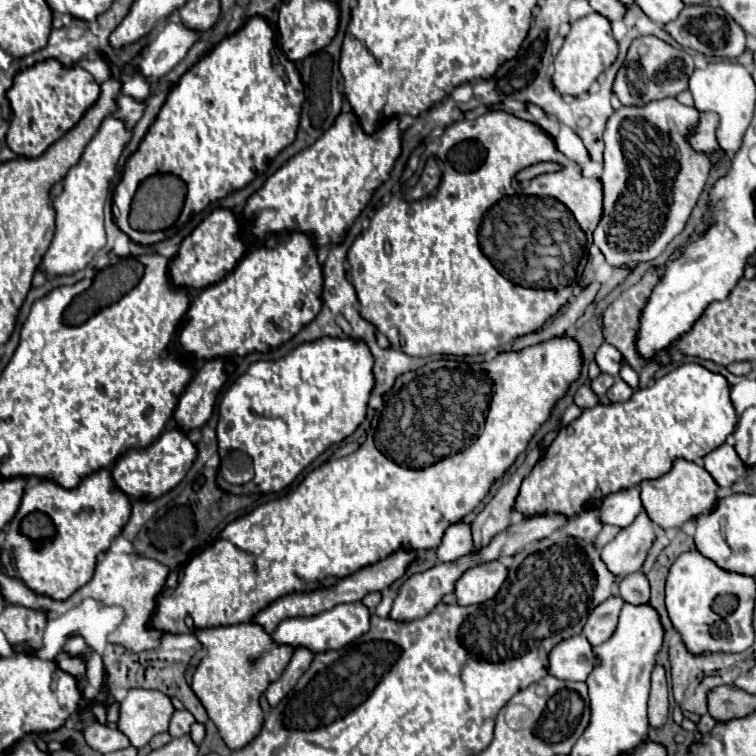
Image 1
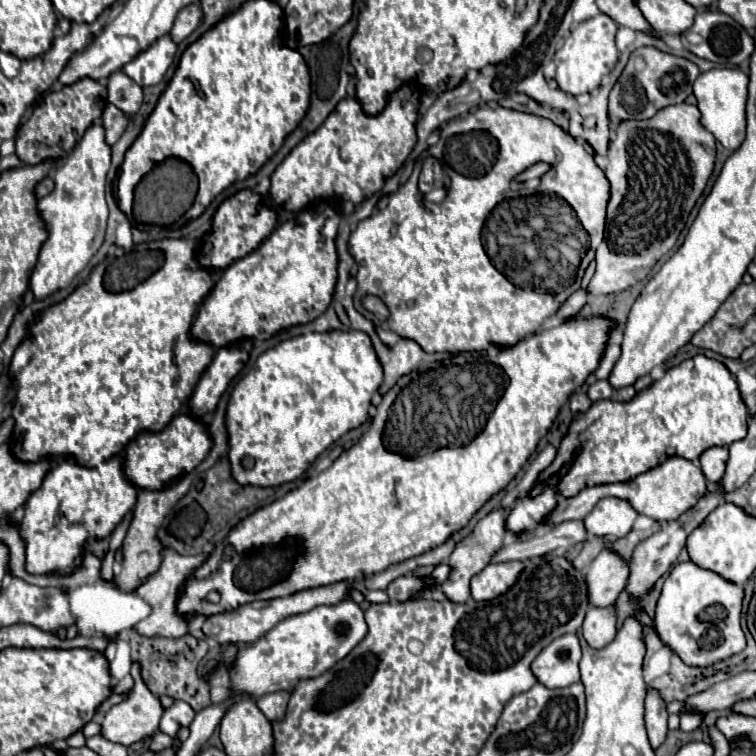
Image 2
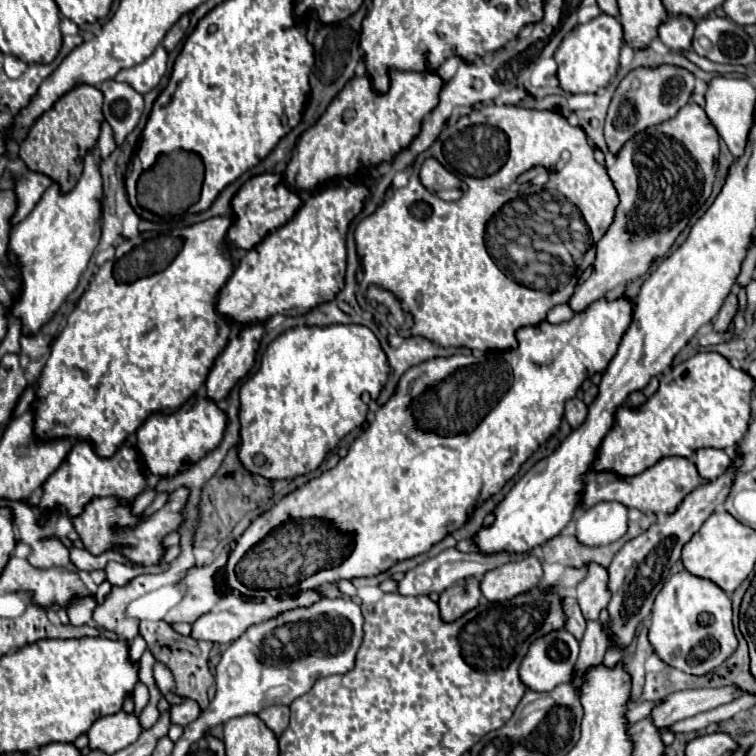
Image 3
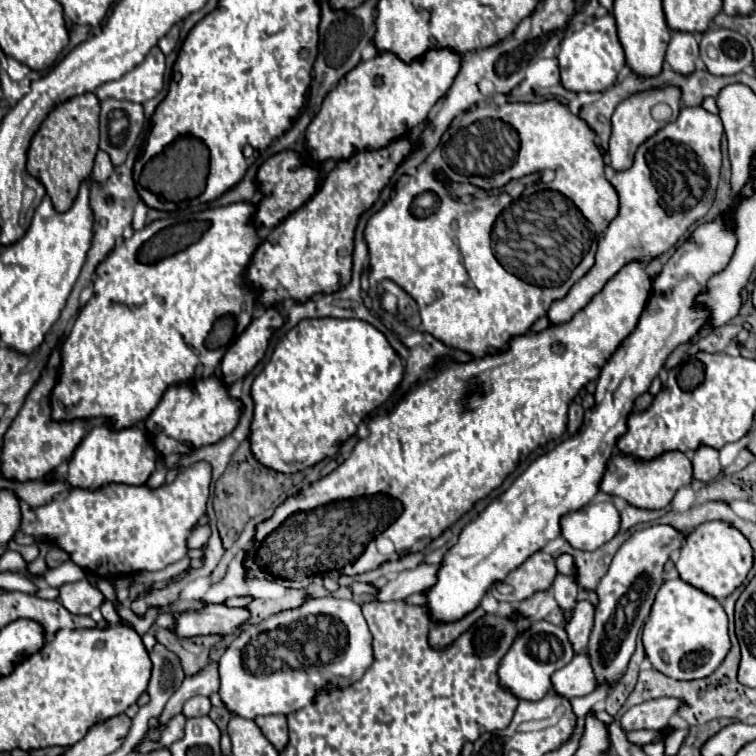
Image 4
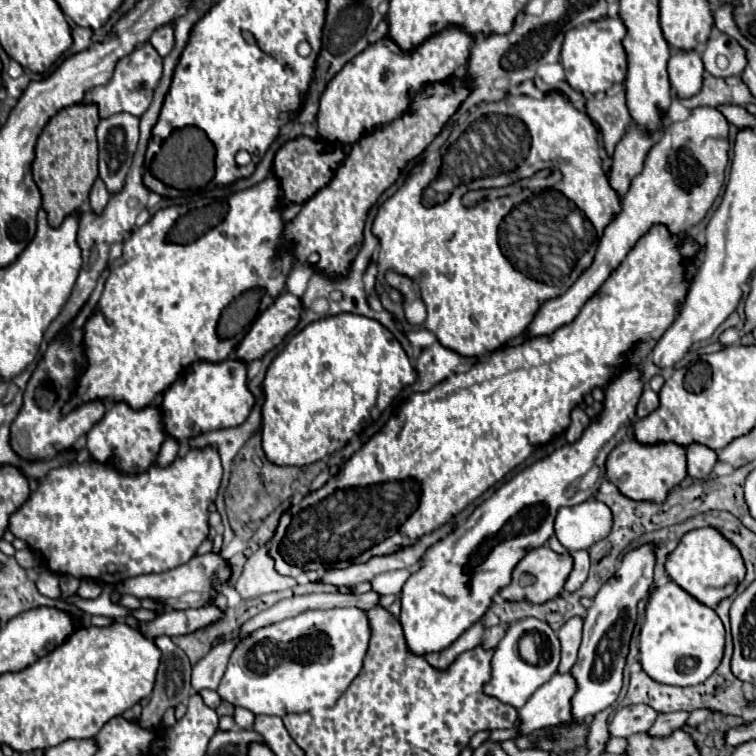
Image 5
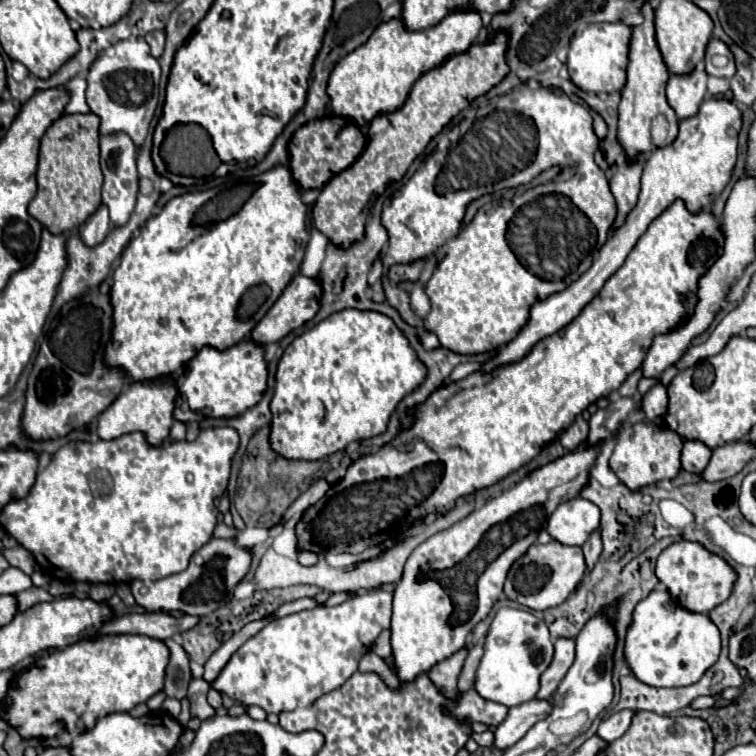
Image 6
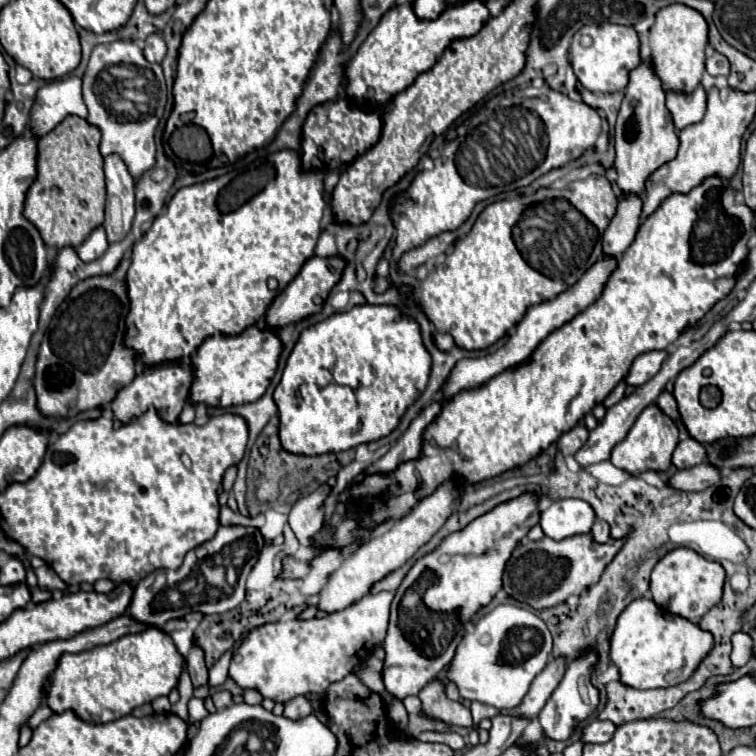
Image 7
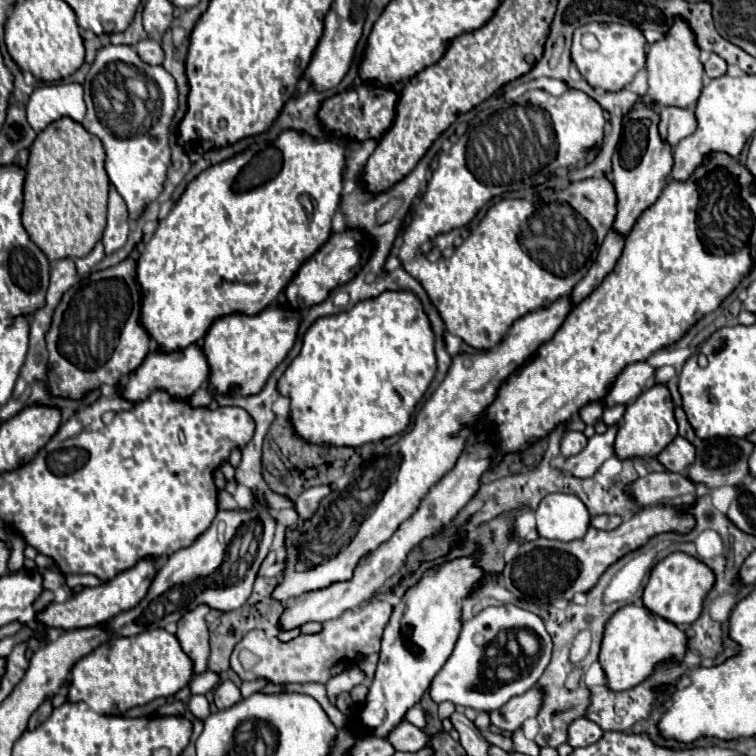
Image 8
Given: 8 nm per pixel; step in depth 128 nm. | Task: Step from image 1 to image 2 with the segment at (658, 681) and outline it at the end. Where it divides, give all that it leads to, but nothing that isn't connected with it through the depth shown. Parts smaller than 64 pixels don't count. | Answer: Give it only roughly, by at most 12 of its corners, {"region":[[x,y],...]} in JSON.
{"region":[[656,690],[646,696],[646,730],[652,748],[668,732],[668,710]]}

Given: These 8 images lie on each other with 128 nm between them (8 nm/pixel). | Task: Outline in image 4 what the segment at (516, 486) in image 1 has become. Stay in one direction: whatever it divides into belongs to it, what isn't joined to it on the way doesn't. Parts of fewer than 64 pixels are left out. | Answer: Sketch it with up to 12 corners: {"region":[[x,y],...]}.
{"region":[[482,606],[460,618],[460,622],[434,622],[430,626],[430,644],[448,646],[484,610]]}

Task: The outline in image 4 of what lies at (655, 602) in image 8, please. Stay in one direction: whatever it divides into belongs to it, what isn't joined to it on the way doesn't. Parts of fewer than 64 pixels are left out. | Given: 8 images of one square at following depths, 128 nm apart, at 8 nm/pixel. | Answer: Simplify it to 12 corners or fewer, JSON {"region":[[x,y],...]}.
{"region":[[732,524],[696,526],[680,550],[684,582],[718,600],[742,586],[754,562]]}

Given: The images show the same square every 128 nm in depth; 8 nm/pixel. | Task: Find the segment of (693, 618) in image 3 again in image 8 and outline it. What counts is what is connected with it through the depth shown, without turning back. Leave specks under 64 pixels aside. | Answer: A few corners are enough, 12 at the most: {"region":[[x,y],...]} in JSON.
{"region":[[642,604],[606,624],[600,664],[612,690],[682,662],[688,636]]}

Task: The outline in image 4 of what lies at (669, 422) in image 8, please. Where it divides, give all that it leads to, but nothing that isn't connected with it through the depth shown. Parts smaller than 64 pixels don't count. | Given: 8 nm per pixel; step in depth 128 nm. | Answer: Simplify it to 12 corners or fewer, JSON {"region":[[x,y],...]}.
{"region":[[684,452],[612,454],[600,492],[660,510],[692,482]]}

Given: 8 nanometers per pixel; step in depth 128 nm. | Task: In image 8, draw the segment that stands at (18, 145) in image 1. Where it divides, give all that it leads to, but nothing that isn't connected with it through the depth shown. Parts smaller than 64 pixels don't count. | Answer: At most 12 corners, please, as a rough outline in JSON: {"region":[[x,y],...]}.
{"region":[[72,118],[30,148],[22,224],[50,260],[106,226],[100,138]]}

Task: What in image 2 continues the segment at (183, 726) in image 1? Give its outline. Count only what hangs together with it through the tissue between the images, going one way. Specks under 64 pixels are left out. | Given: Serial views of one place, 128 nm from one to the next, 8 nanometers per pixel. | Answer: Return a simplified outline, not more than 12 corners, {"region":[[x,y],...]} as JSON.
{"region":[[178,700],[164,712],[160,730],[176,738],[196,712]]}

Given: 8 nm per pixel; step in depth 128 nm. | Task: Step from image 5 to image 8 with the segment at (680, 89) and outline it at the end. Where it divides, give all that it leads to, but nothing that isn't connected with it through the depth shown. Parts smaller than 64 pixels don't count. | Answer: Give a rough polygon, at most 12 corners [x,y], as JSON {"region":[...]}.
{"region":[[664,106],[660,134],[676,146],[696,130],[694,108]]}

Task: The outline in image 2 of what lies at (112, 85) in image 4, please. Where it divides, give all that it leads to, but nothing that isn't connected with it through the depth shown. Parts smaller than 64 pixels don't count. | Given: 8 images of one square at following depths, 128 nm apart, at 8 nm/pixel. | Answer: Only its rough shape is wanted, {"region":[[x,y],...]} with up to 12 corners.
{"region":[[166,34],[122,70],[142,88],[158,84],[178,44]]}

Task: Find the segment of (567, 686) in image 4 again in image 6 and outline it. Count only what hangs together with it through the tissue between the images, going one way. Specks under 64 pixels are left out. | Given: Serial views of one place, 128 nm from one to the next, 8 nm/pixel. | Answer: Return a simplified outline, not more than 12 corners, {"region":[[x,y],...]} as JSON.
{"region":[[550,700],[510,708],[496,728],[494,748],[514,746],[540,718]]}

